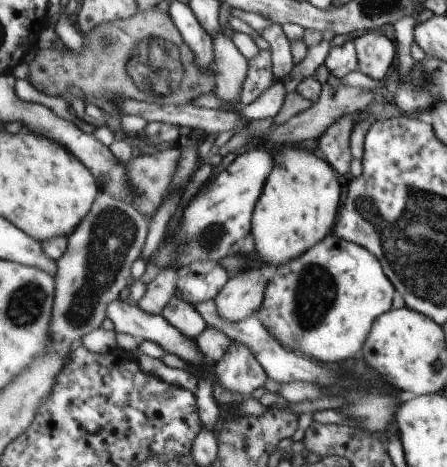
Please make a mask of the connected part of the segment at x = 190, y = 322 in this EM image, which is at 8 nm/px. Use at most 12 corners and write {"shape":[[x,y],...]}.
{"shape":[[177,296],[162,315],[194,340],[209,323],[194,304]]}

